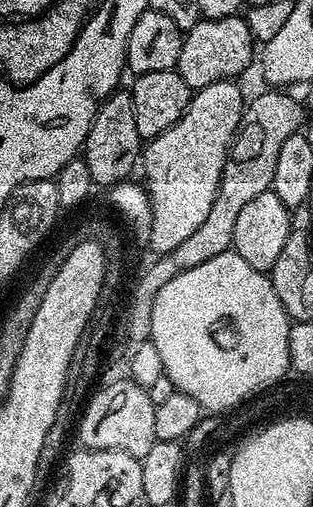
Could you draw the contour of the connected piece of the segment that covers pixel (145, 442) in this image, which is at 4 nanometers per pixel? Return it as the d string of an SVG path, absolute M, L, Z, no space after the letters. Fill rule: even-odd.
M123 377L119 383L110 383L91 397L90 404L78 423L78 439L82 442L79 444L92 451L112 449L142 460L156 442L154 408L147 388L141 387L133 379Z

